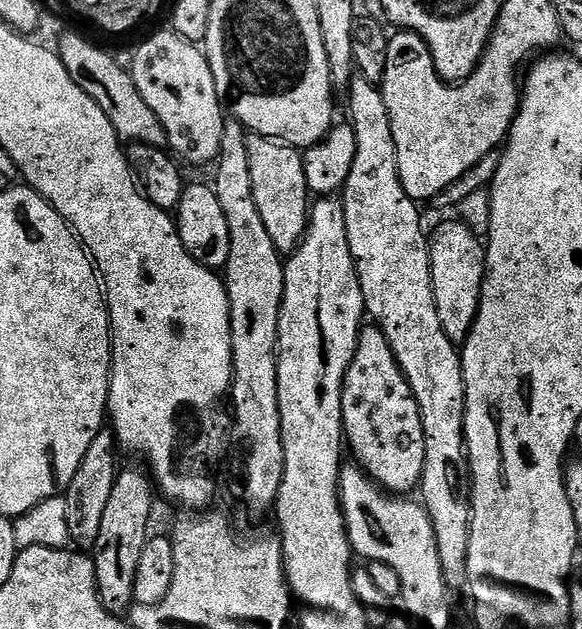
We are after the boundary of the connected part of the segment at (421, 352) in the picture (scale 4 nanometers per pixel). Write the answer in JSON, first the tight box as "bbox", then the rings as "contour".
{"bbox":[340,75,470,591],"contour":[[[357,75],[351,77],[350,87],[345,94],[346,105],[350,108],[350,121],[348,121],[348,128],[354,132],[354,158],[352,159],[352,167],[348,171],[348,179],[346,184],[340,190],[340,200],[344,207],[344,227],[348,231],[348,247],[352,251],[352,259],[354,266],[358,272],[360,279],[360,287],[362,294],[366,300],[366,313],[369,320],[377,325],[382,330],[382,334],[388,339],[388,347],[392,347],[392,351],[396,355],[396,363],[404,371],[404,375],[408,379],[408,383],[412,387],[412,395],[416,395],[416,403],[420,407],[420,419],[424,427],[424,447],[426,454],[424,455],[424,471],[422,472],[422,480],[420,482],[420,496],[421,504],[426,506],[426,514],[430,517],[432,523],[432,531],[436,535],[436,547],[440,555],[440,567],[442,574],[446,580],[446,584],[450,586],[451,590],[458,591],[458,588],[463,588],[466,585],[466,568],[468,567],[468,535],[470,534],[470,458],[466,456],[466,436],[464,435],[464,411],[466,410],[466,392],[464,391],[464,371],[462,370],[462,358],[460,356],[459,346],[450,342],[448,335],[444,335],[444,327],[440,327],[440,315],[436,312],[436,299],[434,298],[434,288],[432,287],[432,271],[430,270],[430,242],[428,240],[428,233],[422,230],[422,217],[418,214],[420,209],[419,202],[416,202],[408,196],[404,191],[404,187],[400,183],[400,171],[398,170],[398,156],[396,155],[396,139],[394,138],[394,128],[392,127],[392,119],[390,118],[390,106],[382,97],[382,90],[377,85],[368,83],[368,79],[359,77]]]}

